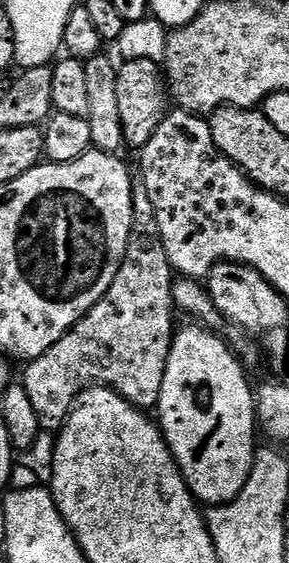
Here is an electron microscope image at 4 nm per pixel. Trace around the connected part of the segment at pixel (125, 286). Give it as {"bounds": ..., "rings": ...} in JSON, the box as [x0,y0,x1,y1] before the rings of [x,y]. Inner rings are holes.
{"bounds":[23,180,175,427],"rings":[[[137,180],[133,184],[133,223],[131,236],[127,244],[127,252],[111,288],[98,300],[95,308],[91,308],[85,317],[68,330],[63,337],[51,347],[47,353],[32,359],[25,370],[23,385],[31,396],[35,410],[41,418],[42,427],[60,427],[73,411],[75,400],[90,386],[111,386],[120,392],[133,406],[142,408],[156,407],[161,399],[163,376],[167,368],[169,353],[173,347],[173,283],[175,271],[167,260],[167,248],[163,246],[163,232],[159,232],[159,220],[155,216],[155,204],[151,204],[151,196],[147,196],[144,181]]]}

